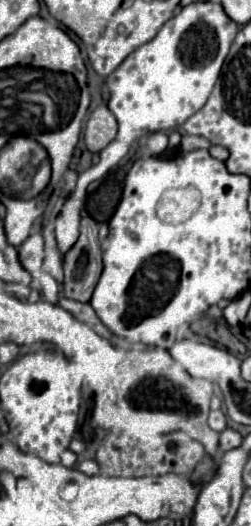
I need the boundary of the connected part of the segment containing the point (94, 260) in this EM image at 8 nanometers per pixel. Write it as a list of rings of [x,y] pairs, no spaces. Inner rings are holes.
[[[85,216],[81,222],[81,234],[77,242],[63,256],[63,296],[77,302],[91,300],[91,292],[95,290],[99,272],[103,268],[97,240],[97,224],[83,226],[85,222],[95,224],[93,218]]]

